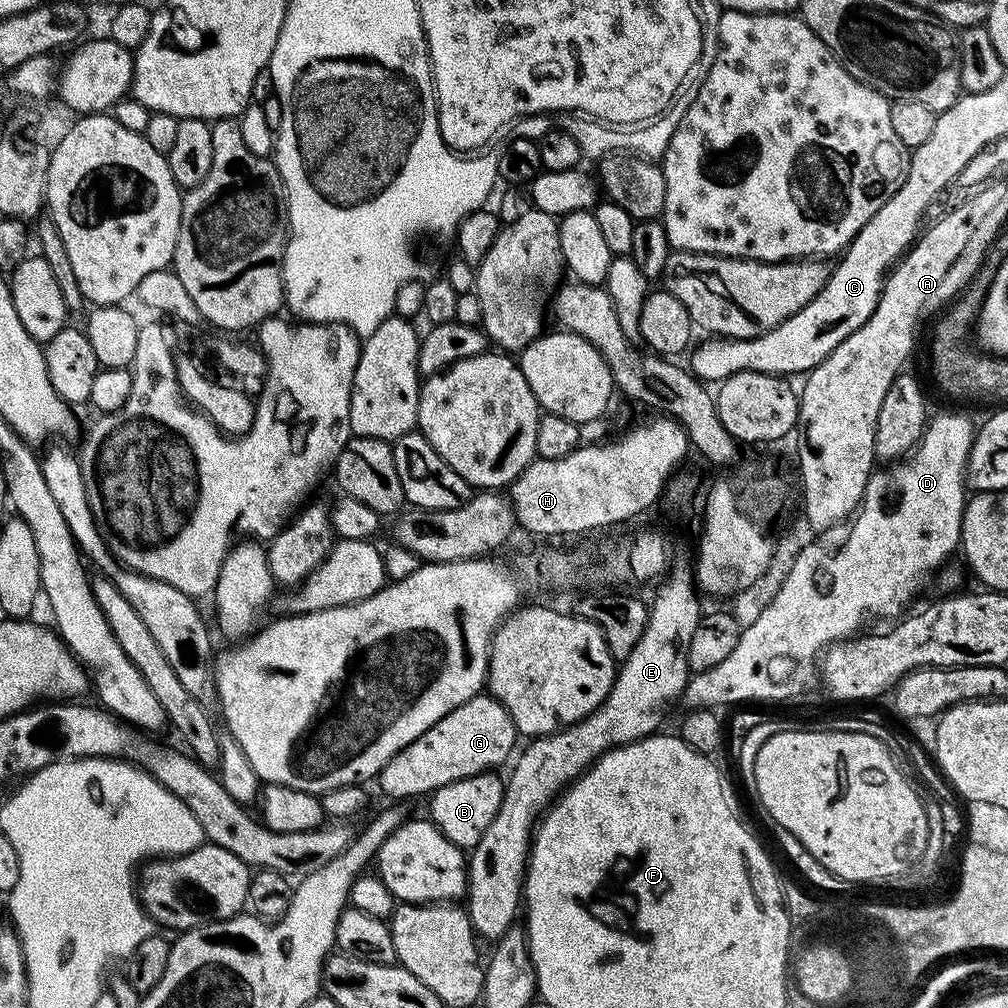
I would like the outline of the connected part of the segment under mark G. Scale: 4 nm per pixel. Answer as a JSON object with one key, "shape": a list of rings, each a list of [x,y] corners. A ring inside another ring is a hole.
{"shape":[[[481,694],[462,702],[462,706],[450,710],[446,718],[438,718],[438,722],[434,722],[434,726],[430,726],[426,734],[414,738],[410,746],[398,750],[398,754],[394,754],[394,758],[390,758],[390,762],[386,762],[386,766],[380,771],[378,785],[380,784],[381,790],[392,799],[389,800],[392,802],[412,800],[415,796],[428,798],[442,786],[450,786],[450,782],[458,782],[462,778],[491,772],[499,769],[499,764],[507,765],[513,755],[512,747],[515,746],[516,740],[518,741],[516,727],[510,714],[502,706],[502,702],[498,702],[491,694]]]}

